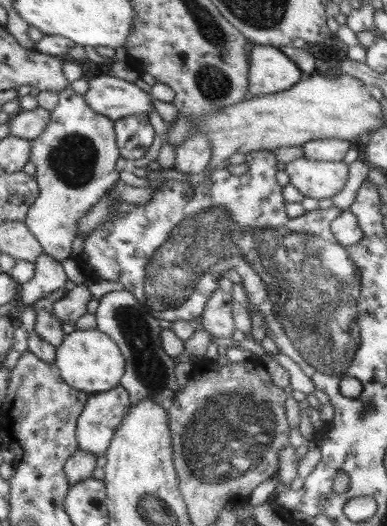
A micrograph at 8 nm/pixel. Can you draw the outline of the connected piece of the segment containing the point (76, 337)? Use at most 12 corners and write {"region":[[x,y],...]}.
{"region":[[75,329],[56,348],[61,379],[87,394],[120,385],[105,333]]}

